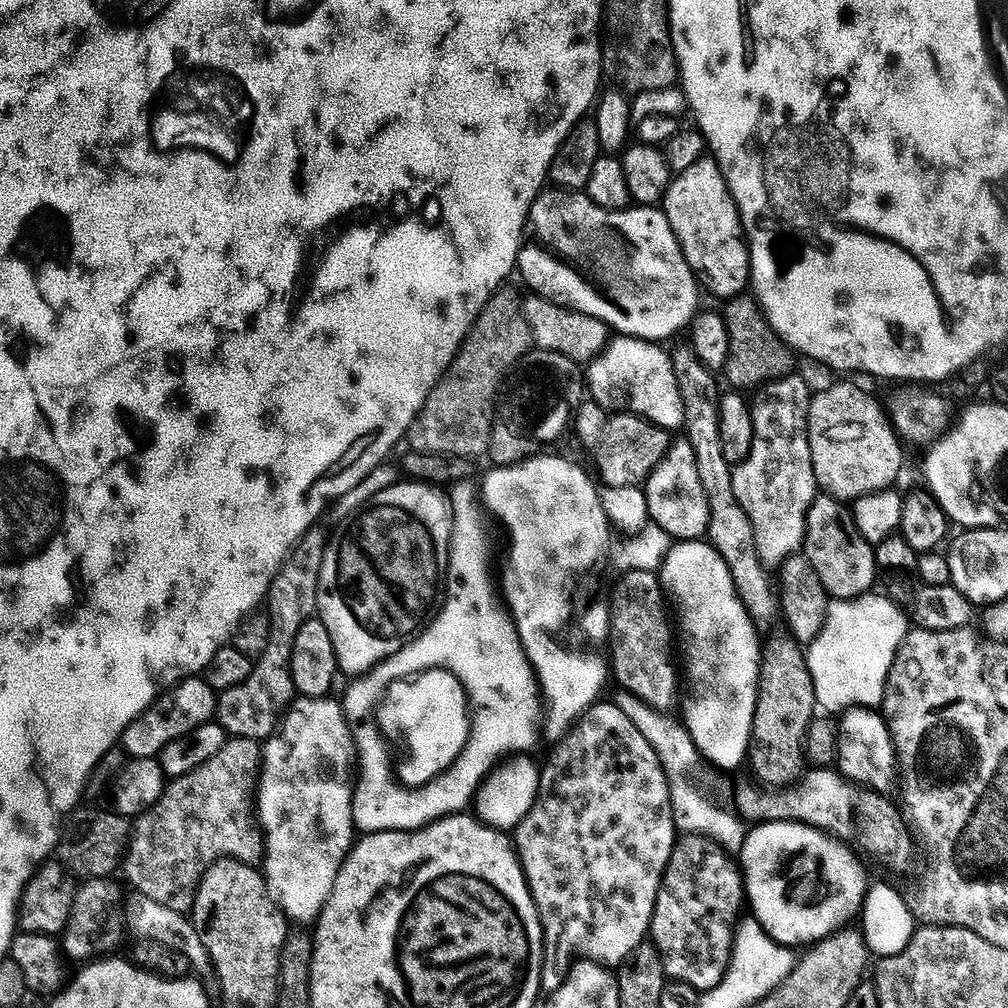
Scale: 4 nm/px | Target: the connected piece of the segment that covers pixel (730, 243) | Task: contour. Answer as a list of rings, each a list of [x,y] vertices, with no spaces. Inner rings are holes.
[[[715,159],[699,160],[690,170],[679,173],[663,196],[662,211],[676,236],[683,263],[704,276],[705,286],[720,302],[745,295],[752,274],[748,242],[740,222],[740,210]]]

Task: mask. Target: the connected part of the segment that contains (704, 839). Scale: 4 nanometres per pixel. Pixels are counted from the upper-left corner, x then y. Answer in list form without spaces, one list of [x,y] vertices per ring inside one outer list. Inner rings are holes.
[[[684,834],[677,842],[668,865],[663,865],[650,929],[650,940],[660,951],[665,977],[669,981],[688,984],[697,994],[712,991],[719,986],[731,965],[738,921],[742,916],[740,907],[745,907],[745,904],[744,877],[737,861],[727,849],[708,835]]]

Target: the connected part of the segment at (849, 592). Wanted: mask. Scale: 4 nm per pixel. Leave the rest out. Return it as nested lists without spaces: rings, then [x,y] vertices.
[[[827,494],[817,495],[806,518],[802,555],[833,601],[857,600],[859,596],[867,596],[873,591],[872,583],[878,575],[876,553],[871,543],[863,538],[855,540],[844,529],[839,507],[841,505],[833,497]]]

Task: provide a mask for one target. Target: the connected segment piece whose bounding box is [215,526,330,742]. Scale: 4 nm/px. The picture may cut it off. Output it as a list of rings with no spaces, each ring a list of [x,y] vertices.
[[[313,526],[296,543],[288,559],[280,567],[280,573],[272,579],[266,597],[266,608],[268,604],[266,615],[268,621],[272,623],[270,642],[264,655],[253,663],[252,673],[238,686],[227,689],[218,696],[215,719],[223,726],[229,737],[266,742],[271,736],[276,735],[286,713],[293,707],[298,693],[290,670],[292,647],[298,630],[316,603],[320,571],[329,539],[329,533],[324,533],[320,526]]]

